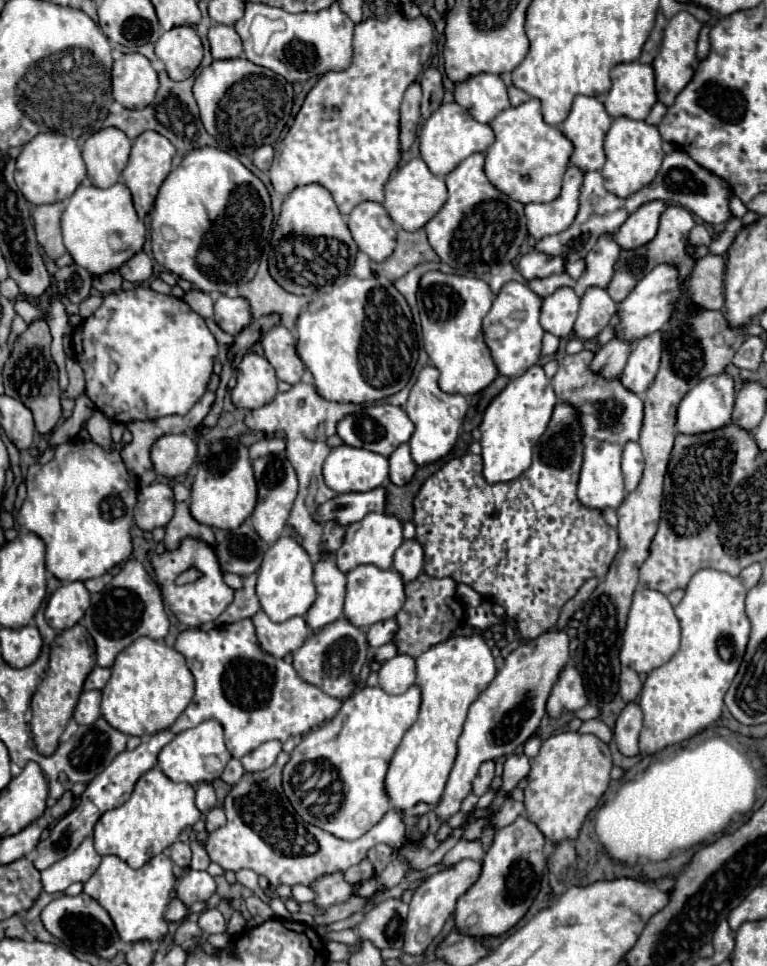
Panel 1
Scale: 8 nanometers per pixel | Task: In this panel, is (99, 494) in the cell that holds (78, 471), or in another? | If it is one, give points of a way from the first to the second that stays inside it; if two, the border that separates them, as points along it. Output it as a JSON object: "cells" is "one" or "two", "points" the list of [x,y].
{"cells":"one","points":[[101,490]]}

